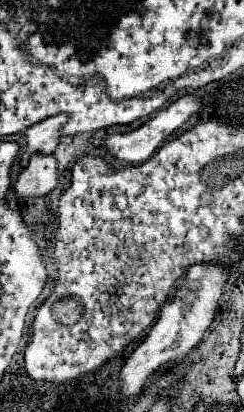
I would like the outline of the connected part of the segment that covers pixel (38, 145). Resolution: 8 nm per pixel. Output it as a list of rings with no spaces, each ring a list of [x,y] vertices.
[[[57,114],[51,118],[45,118],[43,122],[29,126],[25,130],[27,136],[27,148],[21,156],[21,166],[27,164],[29,156],[35,152],[43,152],[43,154],[53,154],[55,148],[61,142],[61,128],[67,122],[67,114]]]

